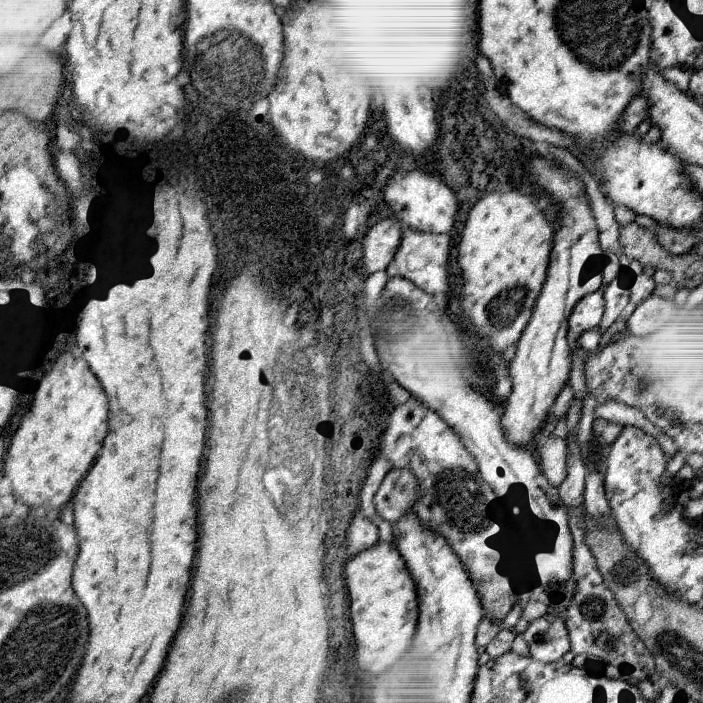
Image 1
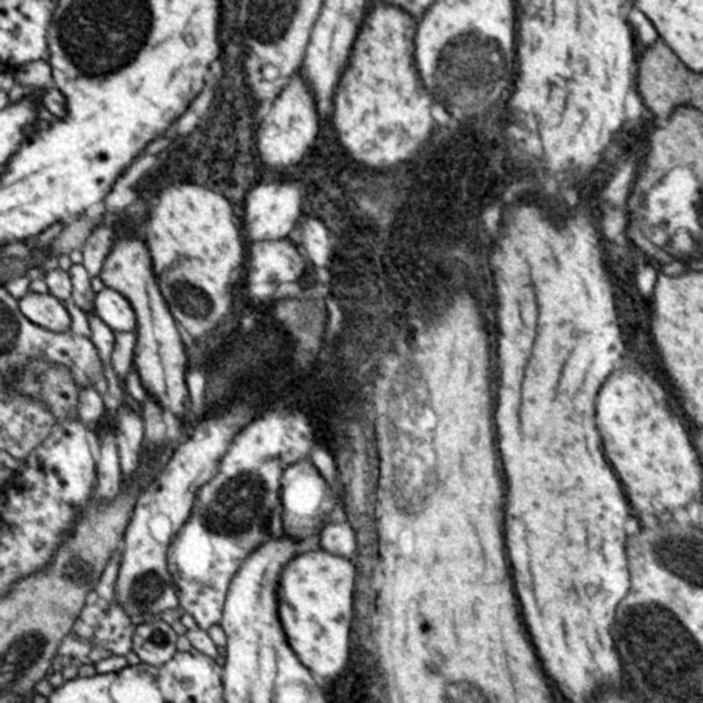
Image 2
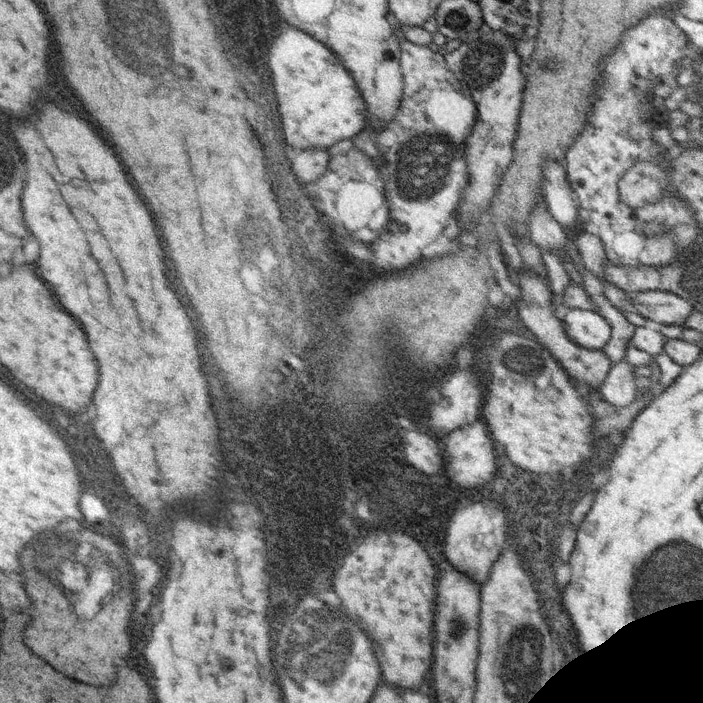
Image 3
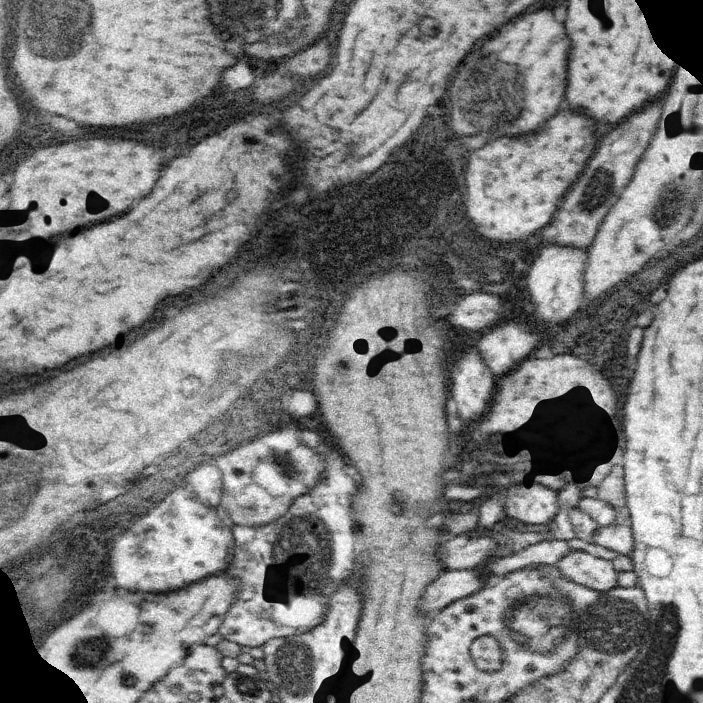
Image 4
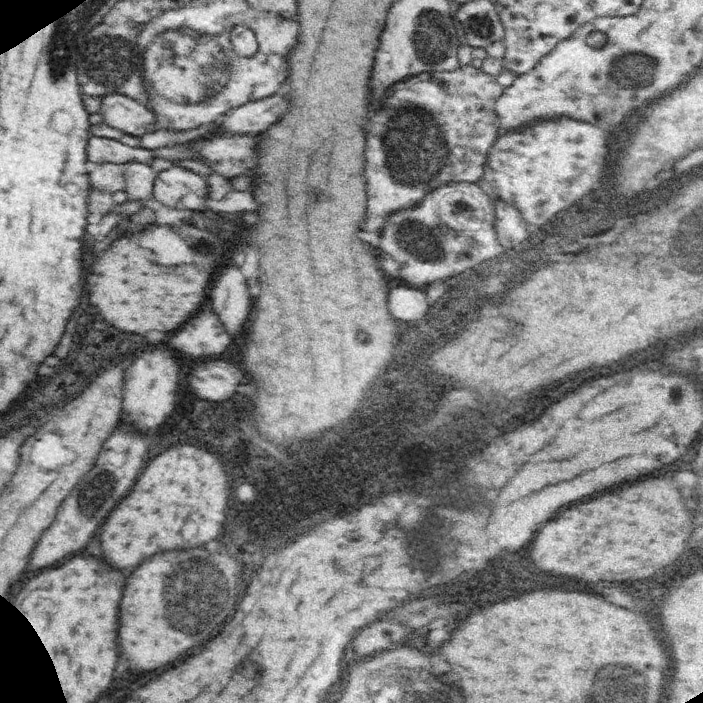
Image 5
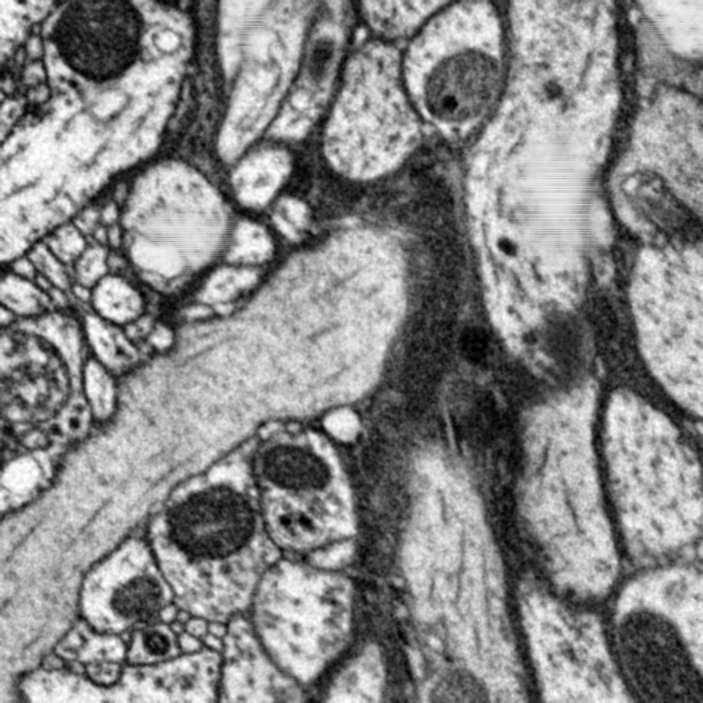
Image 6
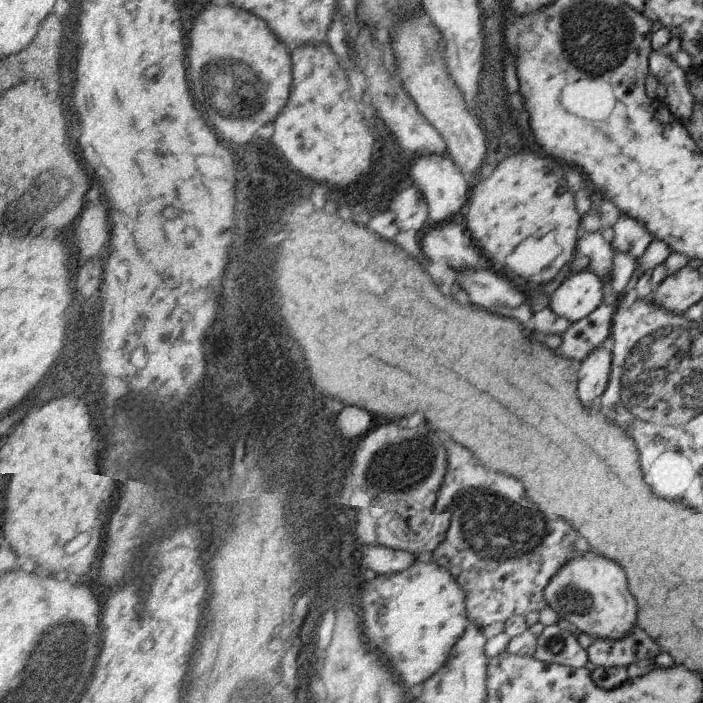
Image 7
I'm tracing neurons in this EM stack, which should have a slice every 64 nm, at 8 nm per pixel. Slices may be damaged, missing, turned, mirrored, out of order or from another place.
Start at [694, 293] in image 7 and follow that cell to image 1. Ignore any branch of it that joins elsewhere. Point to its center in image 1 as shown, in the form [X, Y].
[651, 316]

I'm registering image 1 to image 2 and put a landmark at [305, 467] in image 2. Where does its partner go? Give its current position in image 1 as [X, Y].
[397, 467]

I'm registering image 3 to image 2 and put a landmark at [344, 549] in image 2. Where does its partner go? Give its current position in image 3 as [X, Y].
[302, 160]

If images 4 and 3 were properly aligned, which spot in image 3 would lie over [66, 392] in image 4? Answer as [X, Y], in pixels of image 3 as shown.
[141, 154]

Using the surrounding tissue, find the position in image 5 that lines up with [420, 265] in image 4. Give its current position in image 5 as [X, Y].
[277, 433]

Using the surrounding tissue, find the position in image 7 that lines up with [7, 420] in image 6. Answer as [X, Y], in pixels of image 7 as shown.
[685, 419]

